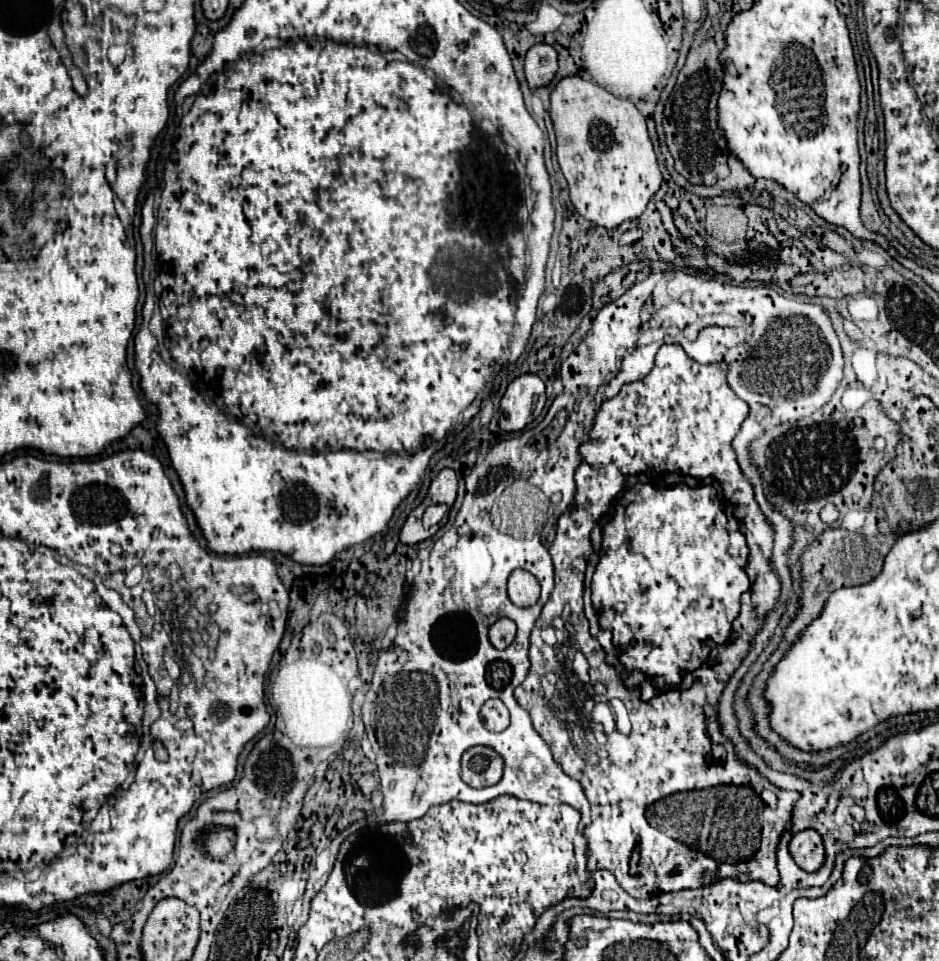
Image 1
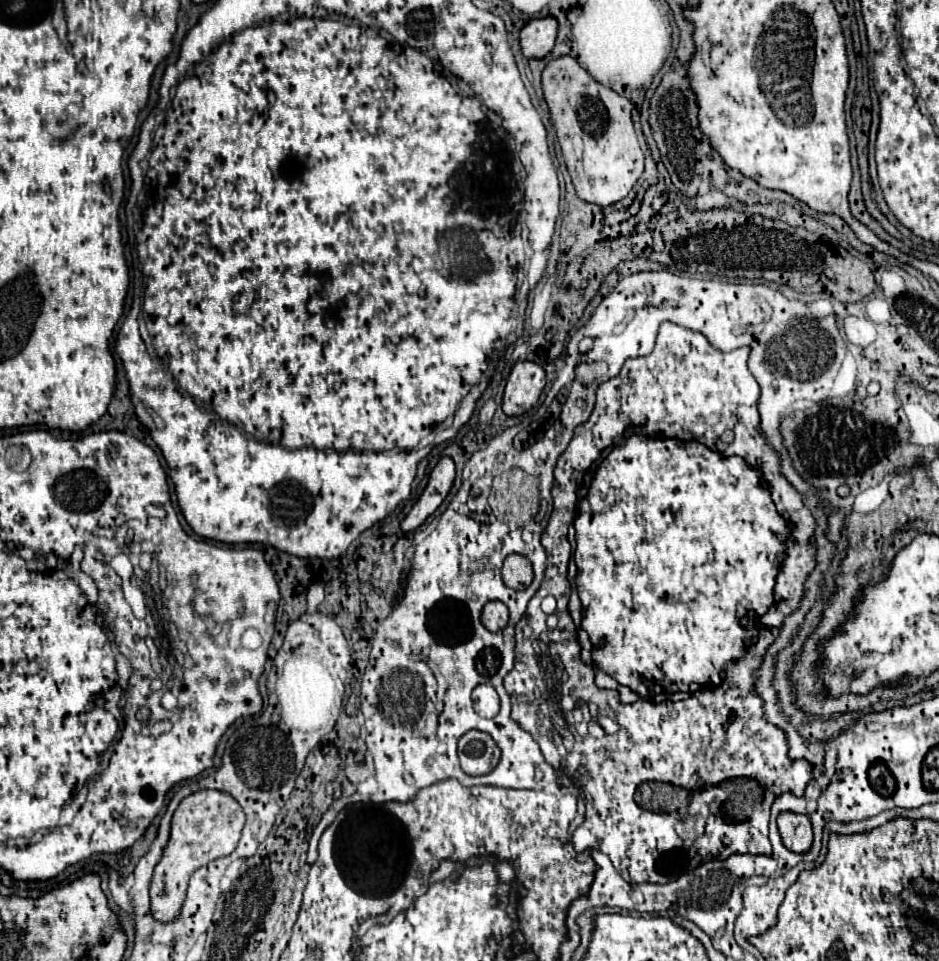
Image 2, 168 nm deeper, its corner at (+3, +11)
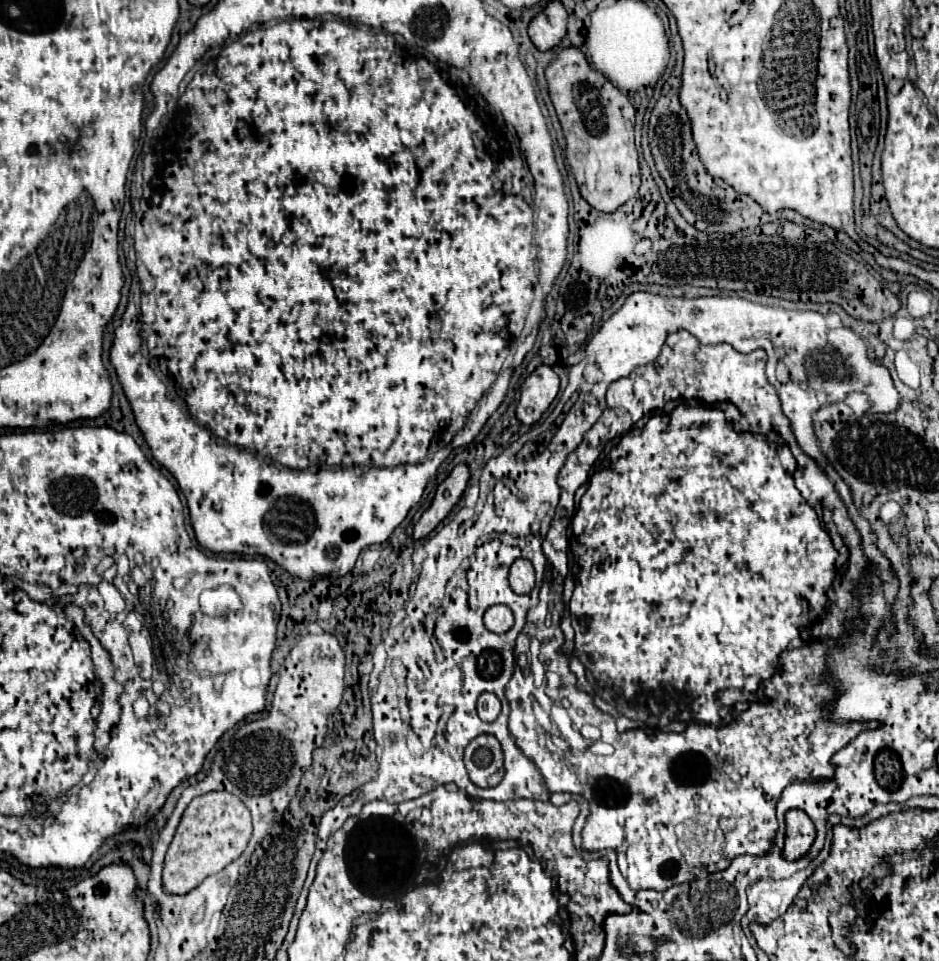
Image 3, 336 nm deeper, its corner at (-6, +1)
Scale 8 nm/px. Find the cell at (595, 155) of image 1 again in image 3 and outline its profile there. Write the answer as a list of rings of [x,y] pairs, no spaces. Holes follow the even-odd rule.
[[[577,46],[563,48],[557,58],[545,68],[545,78],[549,86],[549,96],[555,106],[557,118],[561,122],[565,140],[567,140],[567,162],[571,166],[571,172],[575,174],[575,180],[579,184],[581,196],[601,212],[615,212],[621,204],[637,196],[641,174],[639,174],[639,162],[637,162],[637,148],[633,142],[633,126],[635,126],[635,108],[627,100],[625,94],[621,94],[601,72],[593,70],[587,62],[585,54]]]

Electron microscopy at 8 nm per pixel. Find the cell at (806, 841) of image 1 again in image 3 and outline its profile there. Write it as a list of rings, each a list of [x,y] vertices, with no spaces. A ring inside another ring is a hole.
[[[795,808],[785,814],[785,824],[787,824],[787,834],[785,834],[785,846],[783,846],[783,858],[785,860],[797,860],[807,854],[815,840],[815,826],[811,818]]]

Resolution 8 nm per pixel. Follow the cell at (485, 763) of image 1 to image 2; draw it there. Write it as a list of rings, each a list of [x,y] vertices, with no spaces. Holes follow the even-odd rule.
[[[470,730],[458,740],[458,758],[466,774],[482,776],[492,772],[500,762],[500,748],[490,734]]]

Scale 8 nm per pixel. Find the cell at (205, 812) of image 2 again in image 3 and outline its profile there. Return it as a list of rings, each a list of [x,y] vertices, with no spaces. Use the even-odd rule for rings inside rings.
[[[209,792],[197,796],[185,810],[175,838],[165,856],[163,886],[171,894],[187,894],[207,876],[223,870],[241,856],[251,838],[251,814],[243,802],[229,792]]]

